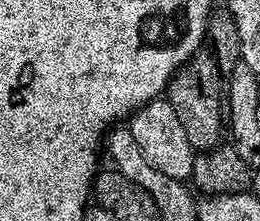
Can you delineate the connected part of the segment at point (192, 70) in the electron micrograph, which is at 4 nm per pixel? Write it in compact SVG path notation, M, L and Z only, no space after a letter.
M209 50L196 52L189 61L179 67L170 81L168 98L172 109L176 109L176 117L180 117L180 125L184 125L184 133L188 133L188 141L195 152L210 151L223 142L224 76Z

